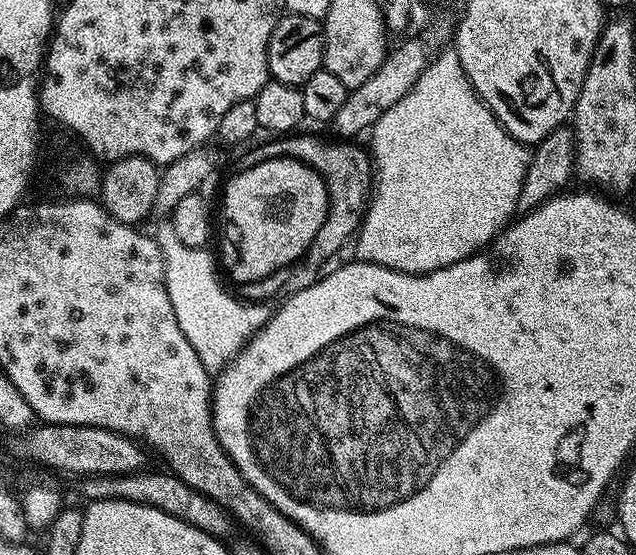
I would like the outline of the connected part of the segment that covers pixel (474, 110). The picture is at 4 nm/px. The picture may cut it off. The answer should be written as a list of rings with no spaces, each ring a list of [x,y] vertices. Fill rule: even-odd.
[[[446,48],[435,54],[431,58],[428,68],[424,68],[424,76],[420,76],[420,80],[416,80],[416,84],[410,89],[408,96],[404,96],[404,100],[396,100],[396,104],[392,104],[392,108],[388,108],[388,112],[384,112],[384,116],[380,116],[380,120],[376,120],[369,138],[368,150],[372,155],[376,181],[373,183],[372,197],[364,211],[362,225],[356,235],[357,257],[361,261],[375,262],[378,266],[386,266],[389,270],[399,270],[405,274],[431,274],[440,268],[448,268],[480,250],[485,250],[493,242],[495,236],[506,229],[515,217],[517,197],[520,196],[525,173],[528,172],[531,151],[528,149],[527,143],[517,142],[499,124],[498,117],[475,94],[464,68],[460,64],[457,50]]]

